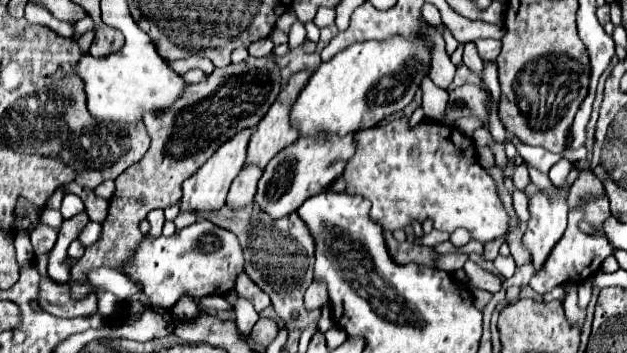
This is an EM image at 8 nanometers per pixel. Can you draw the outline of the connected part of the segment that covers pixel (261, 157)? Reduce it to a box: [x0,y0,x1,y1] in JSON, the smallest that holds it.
[246,69,312,169]

